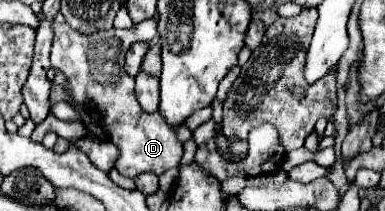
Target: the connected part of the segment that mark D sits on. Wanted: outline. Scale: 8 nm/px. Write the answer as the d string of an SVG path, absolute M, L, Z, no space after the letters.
M146 20L136 24L132 30L112 28L94 32L90 36L72 30L68 24L54 24L50 62L52 68L64 72L68 88L52 82L50 104L54 106L58 102L66 102L80 104L84 108L90 106L104 124L108 140L120 150L116 170L128 178L136 178L142 172L160 176L166 170L180 166L182 160L182 144L178 142L174 130L168 128L166 120L160 114L148 114L140 108L134 92L134 76L128 76L126 72L114 72L114 68L124 68L124 56L130 44L134 44L136 40L152 40L156 36L156 24L156 20Z

